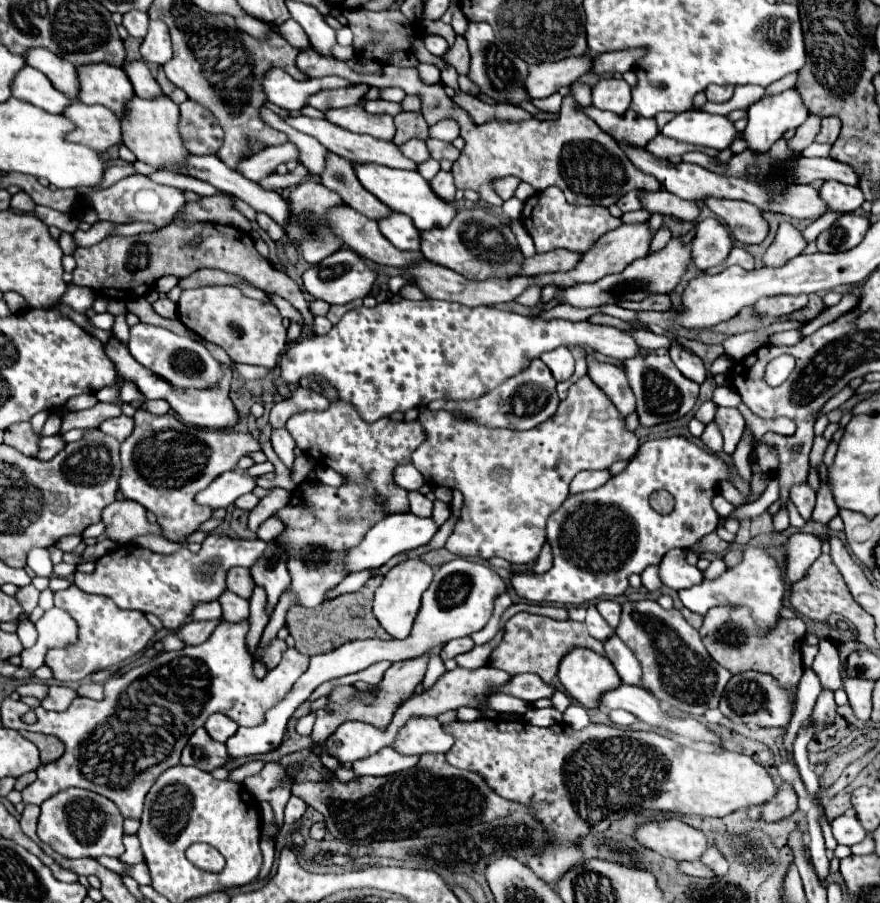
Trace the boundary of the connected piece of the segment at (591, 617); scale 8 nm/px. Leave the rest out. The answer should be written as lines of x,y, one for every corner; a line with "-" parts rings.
590,605
586,609
586,625
588,625
588,633
600,641
608,639
614,633
614,629
602,619
602,615
598,613
598,609
594,605

